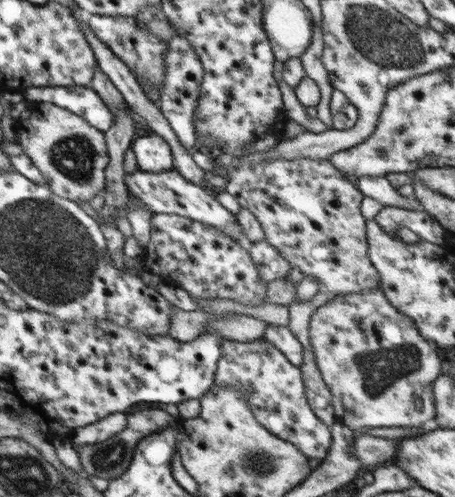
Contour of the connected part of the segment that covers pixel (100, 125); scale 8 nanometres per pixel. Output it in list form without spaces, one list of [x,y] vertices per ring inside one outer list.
[[[82,86],[30,87],[24,91],[30,102],[52,103],[84,117],[92,127],[106,132],[114,125],[114,112],[93,90]]]

